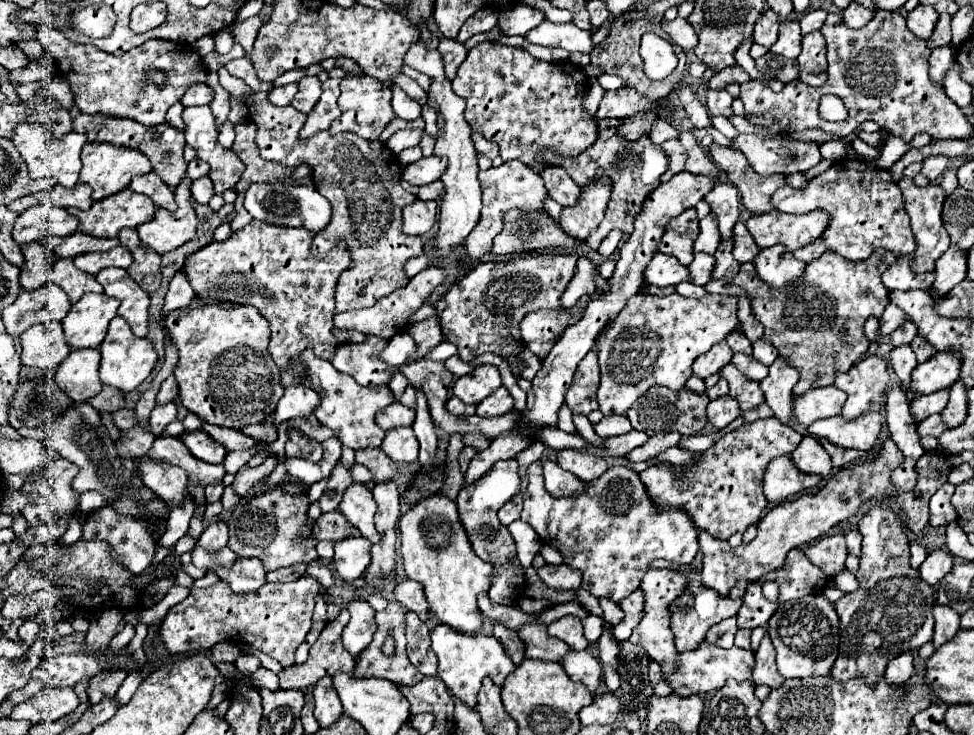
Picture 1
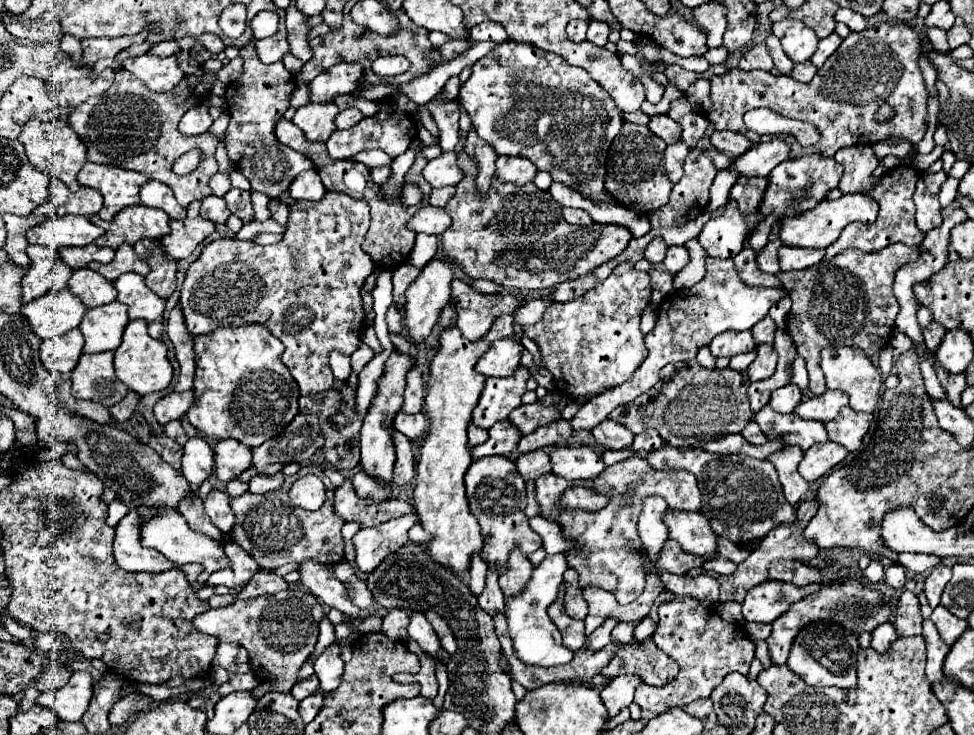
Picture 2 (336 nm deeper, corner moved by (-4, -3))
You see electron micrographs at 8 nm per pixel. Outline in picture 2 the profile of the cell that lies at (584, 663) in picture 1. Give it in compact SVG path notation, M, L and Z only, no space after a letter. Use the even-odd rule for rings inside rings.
M546 555L546 559L534 567L534 573L530 577L530 583L518 597L510 597L504 607L504 615L508 619L510 637L514 641L516 657L526 665L538 665L538 667L558 667L572 661L574 653L562 645L560 631L556 625L552 625L546 609L552 605L552 601L558 597L558 587L562 583L562 575L568 569L564 555Z

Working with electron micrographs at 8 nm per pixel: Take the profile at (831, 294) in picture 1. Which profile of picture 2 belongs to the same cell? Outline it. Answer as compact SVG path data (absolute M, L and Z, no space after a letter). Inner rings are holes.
M894 243L886 249L874 251L874 253L864 253L864 251L854 251L854 249L846 249L844 253L836 255L828 265L828 273L824 275L820 265L808 267L804 271L782 271L778 273L778 279L782 281L782 285L790 291L790 299L792 299L792 309L788 315L788 335L794 339L794 345L798 349L798 355L806 361L806 369L808 369L808 379L810 385L808 389L814 395L822 395L826 391L822 375L820 375L820 351L826 347L834 347L834 345L846 345L846 347L860 347L868 357L872 357L874 353L878 353L880 349L884 349L890 341L890 333L894 329L894 321L898 315L898 301L894 297L892 291L892 283L894 283L894 273L912 261L918 261L920 249L918 247L908 247L904 243Z

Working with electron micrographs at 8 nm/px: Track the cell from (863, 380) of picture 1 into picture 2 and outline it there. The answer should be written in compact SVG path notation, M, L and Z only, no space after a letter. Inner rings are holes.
M828 347L822 351L822 371L826 375L826 385L828 389L840 389L850 395L850 407L862 413L874 413L878 397L880 397L880 387L882 387L882 377L880 369L872 365L872 361L862 353L858 347Z

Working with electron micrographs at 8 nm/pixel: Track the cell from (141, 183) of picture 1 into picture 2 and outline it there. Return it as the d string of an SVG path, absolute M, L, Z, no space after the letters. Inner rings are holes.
M148 181L140 189L140 201L146 207L162 209L170 215L170 219L186 219L186 209L178 205L176 197L172 195L172 189L158 181Z

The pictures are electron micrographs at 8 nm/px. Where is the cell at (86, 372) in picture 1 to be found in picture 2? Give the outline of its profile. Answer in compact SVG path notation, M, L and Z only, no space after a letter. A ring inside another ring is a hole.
M114 351L82 355L76 369L70 373L72 393L76 399L88 399L106 405L108 409L126 397L128 387L114 375Z

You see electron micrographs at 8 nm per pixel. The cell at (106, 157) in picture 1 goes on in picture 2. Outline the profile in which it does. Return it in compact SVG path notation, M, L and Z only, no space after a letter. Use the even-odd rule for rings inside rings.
M86 163L84 169L78 175L78 183L98 189L104 195L104 205L98 211L98 215L104 221L112 221L120 209L138 205L138 189L144 185L148 177L144 177L138 171L126 171L116 165L98 165L98 163Z

